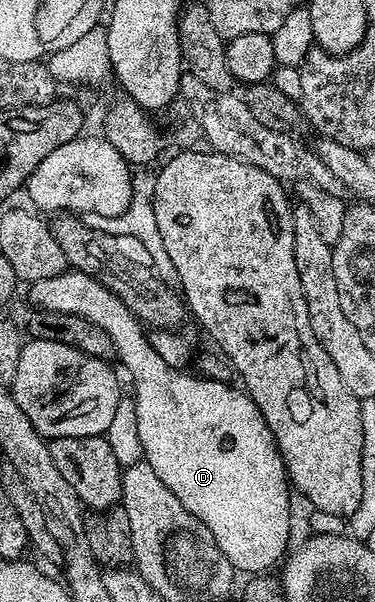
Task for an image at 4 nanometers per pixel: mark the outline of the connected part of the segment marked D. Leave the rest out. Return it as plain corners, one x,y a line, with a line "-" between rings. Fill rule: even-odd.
65,271
61,275
53,275
53,279
30,282
28,289
31,290
28,291
27,297
32,301
32,306
35,309
65,311
73,315
81,315
81,319
89,319
93,323
97,323
97,327
101,327
101,331
105,331
109,335
109,339
113,339
117,361
120,361
127,368
128,375
135,380
135,433
139,436
140,447
143,448
142,460
146,461
149,467
153,467
153,471
157,471
161,483
165,483
165,487
169,487
169,491
173,491
173,495
177,495
177,499
181,499
181,503
185,503
187,510
197,519
201,519
201,523
205,523
205,527
209,527
213,539
217,539
217,547
221,547
221,551
225,551
225,559
229,559
229,563
234,569
243,575
263,575
274,570
271,568
275,564
276,568
284,560
289,549
287,540
291,537
293,489
287,479
287,469
283,465
283,456
279,454
279,448
273,439
273,431
269,431
269,423
265,423
265,415
261,415
257,403
253,403
251,396
242,388
226,381
213,381
209,377
196,375
194,372
192,372
193,374
182,373
181,370
174,369
171,366
174,364
168,358
157,355
157,351
151,346
151,339
144,323
133,315
133,311
129,311
129,307
117,295
113,295
113,291
109,291
104,285
97,283
97,279
93,279
89,275

